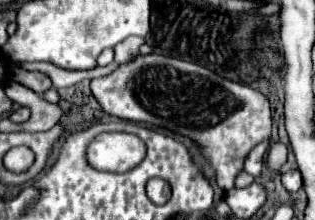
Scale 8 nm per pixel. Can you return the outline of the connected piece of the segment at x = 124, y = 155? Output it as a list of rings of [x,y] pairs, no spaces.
[[[103,132],[89,145],[86,158],[99,171],[129,171],[145,157],[145,145],[139,137],[127,133]]]

